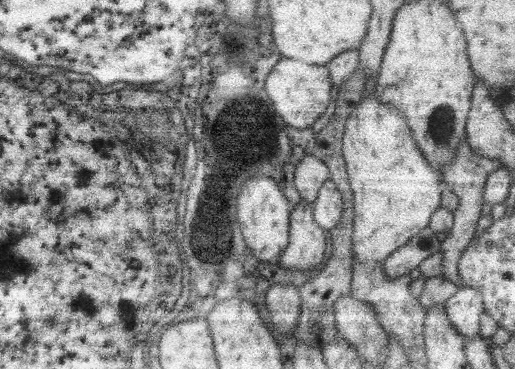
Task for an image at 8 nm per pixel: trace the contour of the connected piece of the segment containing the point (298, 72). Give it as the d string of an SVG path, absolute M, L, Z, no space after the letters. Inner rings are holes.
M282 57L264 81L266 95L274 107L274 113L290 127L310 128L317 117L324 112L330 101L330 80L326 66L308 65L295 59Z

